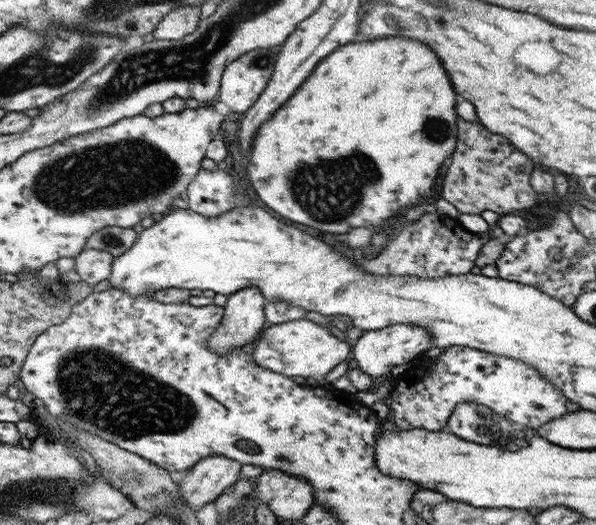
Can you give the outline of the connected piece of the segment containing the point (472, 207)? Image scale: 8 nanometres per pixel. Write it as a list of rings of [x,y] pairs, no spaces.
[[[458,116],[456,147],[438,193],[459,212],[481,214],[488,210],[505,216],[536,204],[537,193],[530,181],[535,166],[530,156],[514,147],[505,136],[490,133],[479,121],[468,122]]]

